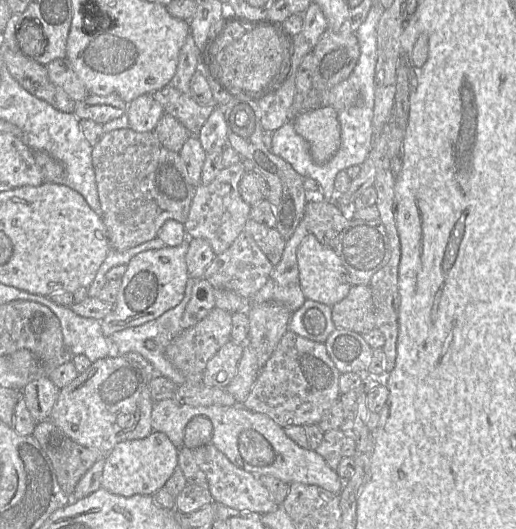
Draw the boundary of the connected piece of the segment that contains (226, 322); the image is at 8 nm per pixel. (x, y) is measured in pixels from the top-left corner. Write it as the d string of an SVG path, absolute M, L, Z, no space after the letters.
M214 307L203 319L195 325L183 329L173 338L165 349L165 356L175 369L192 385L203 383L203 374L207 362L231 340L232 313Z

